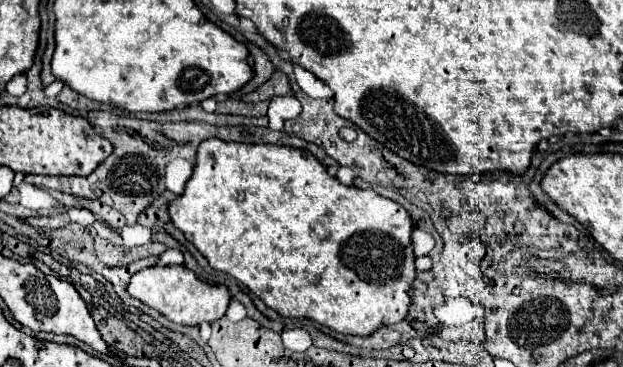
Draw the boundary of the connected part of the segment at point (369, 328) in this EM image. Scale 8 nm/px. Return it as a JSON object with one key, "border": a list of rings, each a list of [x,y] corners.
{"border":[[[222,139],[202,141],[198,149],[198,157],[196,157],[194,175],[186,183],[184,193],[170,203],[170,217],[172,217],[172,223],[184,233],[184,237],[208,259],[212,269],[224,271],[232,275],[234,279],[238,279],[254,295],[258,295],[266,303],[266,307],[274,309],[282,317],[306,317],[306,319],[312,319],[344,335],[368,337],[384,325],[394,325],[394,323],[404,321],[412,305],[410,289],[416,279],[416,267],[414,267],[416,257],[414,257],[412,239],[410,239],[412,229],[414,229],[414,221],[410,213],[396,201],[386,199],[370,189],[364,191],[364,189],[342,185],[336,177],[330,177],[328,171],[320,165],[320,161],[308,151],[294,149],[294,147],[280,147],[280,145],[232,143],[232,141],[222,141]]]}

